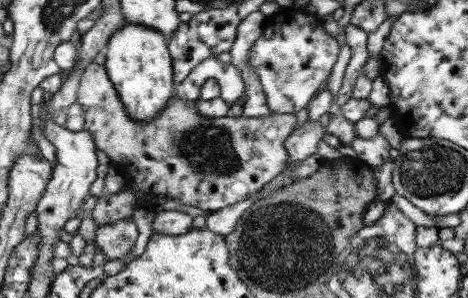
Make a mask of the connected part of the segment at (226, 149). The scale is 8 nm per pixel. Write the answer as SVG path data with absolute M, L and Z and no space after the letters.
M92 63L90 67L86 69L86 72L81 78L81 85L79 86L78 102L83 106L85 114L85 130L90 131L95 138L97 148L104 152L110 160L110 165L113 166L119 173L126 179L126 185L128 188L123 188L119 192L112 194L104 193L97 199L95 207L91 210L91 218L95 220L95 223L99 227L104 225L111 225L112 223L118 223L124 219L131 219L131 217L137 217L137 209L147 209L158 211L158 203L160 203L161 197L170 197L175 199L183 205L191 205L191 207L199 207L210 213L225 209L228 205L239 203L244 199L249 199L254 193L257 193L260 189L263 189L263 185L267 185L269 181L273 181L277 175L281 175L285 169L288 168L290 155L287 153L287 141L292 133L296 131L297 127L297 115L295 114L277 114L273 113L263 117L245 117L241 115L238 118L235 117L220 117L212 118L205 117L199 110L197 101L185 101L183 98L179 98L177 95L172 97L172 100L165 106L165 109L155 118L148 122L138 122L134 120L126 105L123 103L119 92L115 89L112 78L109 77L109 72L106 69L106 64L98 65Z

